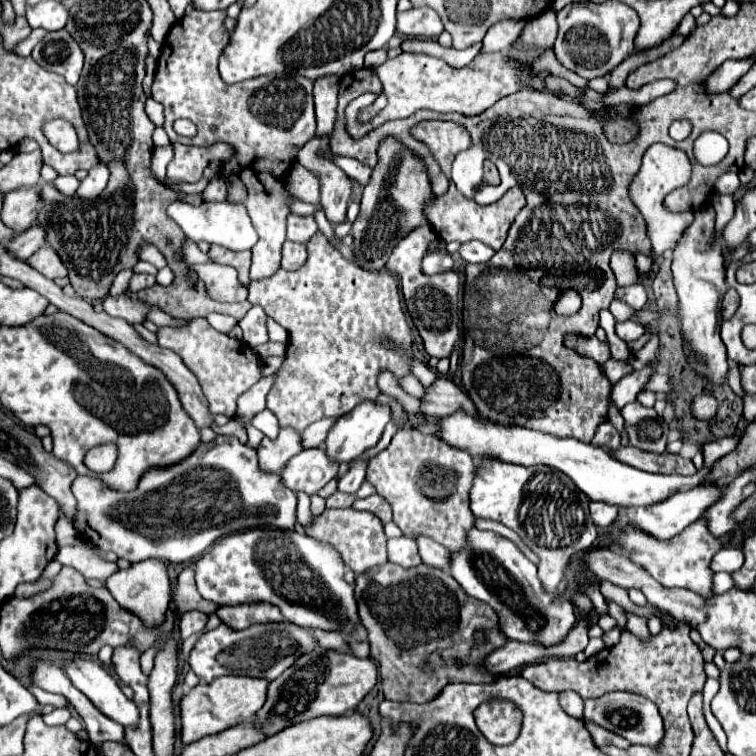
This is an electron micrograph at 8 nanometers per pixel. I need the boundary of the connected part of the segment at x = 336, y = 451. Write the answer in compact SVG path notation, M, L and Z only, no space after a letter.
M367 401L359 405L359 409L347 413L347 417L339 417L339 421L333 423L323 449L331 461L349 463L363 451L377 445L387 423L387 409L383 409L383 405L371 405L371 401Z

